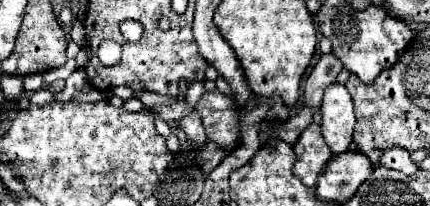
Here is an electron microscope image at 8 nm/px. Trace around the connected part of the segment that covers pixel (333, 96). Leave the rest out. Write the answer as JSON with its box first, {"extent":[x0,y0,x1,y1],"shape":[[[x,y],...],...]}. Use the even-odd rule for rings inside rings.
{"extent":[321,82,355,154],"shape":[[[339,82],[329,84],[321,102],[321,130],[327,146],[333,154],[345,152],[351,144],[355,126],[353,100],[347,88]]]}

